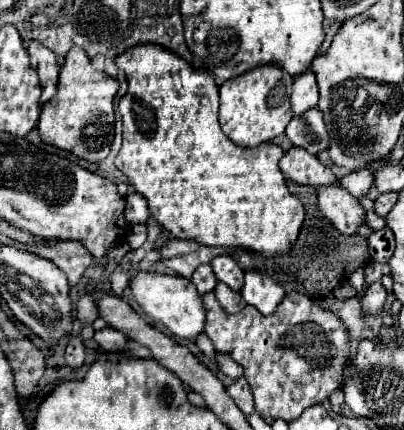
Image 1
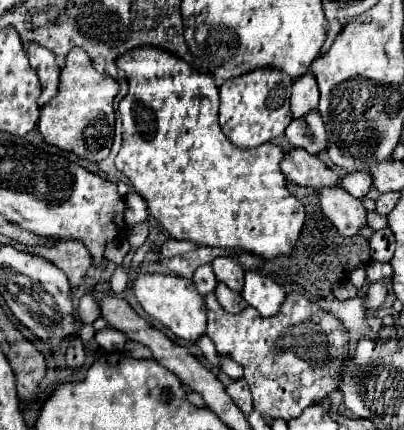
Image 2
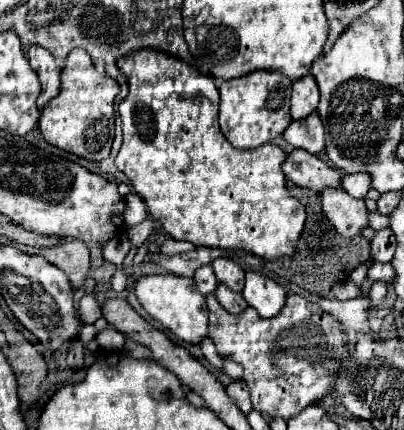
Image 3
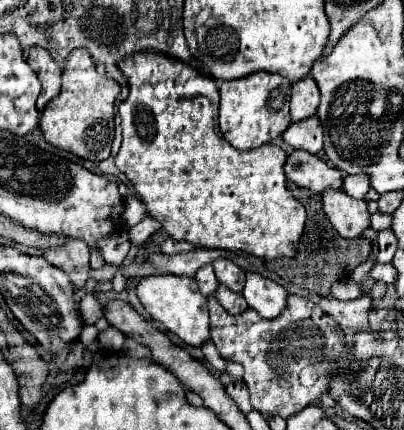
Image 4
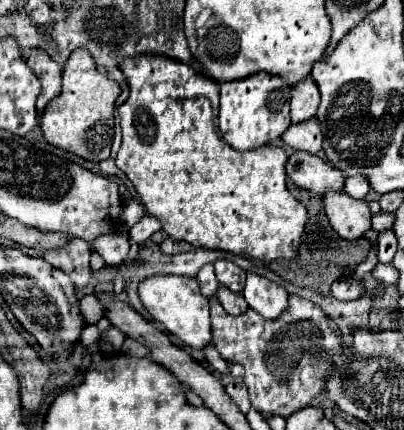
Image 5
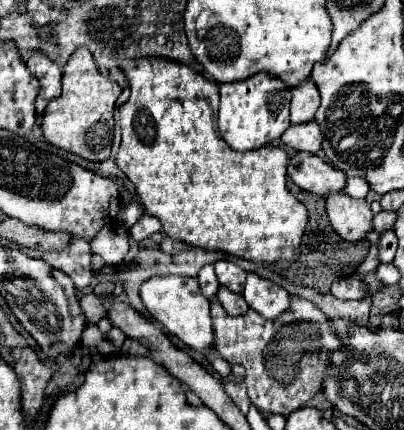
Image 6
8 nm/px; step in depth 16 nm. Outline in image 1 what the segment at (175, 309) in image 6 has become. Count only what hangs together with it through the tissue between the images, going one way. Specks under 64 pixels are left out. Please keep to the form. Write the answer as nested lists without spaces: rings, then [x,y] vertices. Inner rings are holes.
[[[140,272],[130,284],[130,292],[134,294],[136,302],[142,306],[142,310],[162,322],[172,334],[186,338],[186,340],[196,340],[198,334],[204,332],[206,324],[206,308],[202,304],[202,296],[198,296],[196,286],[188,278],[180,276],[168,276],[168,274],[152,274],[152,272]]]

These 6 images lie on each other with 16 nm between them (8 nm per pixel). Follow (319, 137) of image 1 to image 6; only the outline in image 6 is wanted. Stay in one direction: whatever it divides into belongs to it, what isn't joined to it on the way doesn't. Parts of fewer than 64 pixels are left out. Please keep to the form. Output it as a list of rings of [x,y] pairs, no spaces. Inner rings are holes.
[[[316,122],[290,126],[282,134],[280,140],[298,152],[310,152],[310,154],[316,154],[322,146],[322,134],[320,134],[320,128],[316,126]]]

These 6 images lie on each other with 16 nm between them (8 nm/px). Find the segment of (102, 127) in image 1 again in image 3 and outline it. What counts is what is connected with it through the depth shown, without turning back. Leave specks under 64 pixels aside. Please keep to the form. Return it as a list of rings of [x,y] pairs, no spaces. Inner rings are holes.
[[[74,48],[62,70],[62,88],[56,98],[52,98],[40,114],[40,130],[48,144],[72,152],[80,158],[100,162],[110,156],[114,140],[114,98],[120,86],[116,80],[96,72],[92,58],[84,48]]]

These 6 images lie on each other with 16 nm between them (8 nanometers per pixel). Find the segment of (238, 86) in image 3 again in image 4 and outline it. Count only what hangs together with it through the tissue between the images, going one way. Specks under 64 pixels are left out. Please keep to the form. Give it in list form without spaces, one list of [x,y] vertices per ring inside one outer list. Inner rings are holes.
[[[256,72],[240,80],[220,84],[220,114],[218,126],[226,142],[236,150],[252,150],[284,134],[290,120],[290,82],[280,74]]]

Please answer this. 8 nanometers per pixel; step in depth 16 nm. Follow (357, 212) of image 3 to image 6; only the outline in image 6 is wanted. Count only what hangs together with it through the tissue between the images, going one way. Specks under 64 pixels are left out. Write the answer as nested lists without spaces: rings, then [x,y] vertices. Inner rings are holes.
[[[342,194],[326,198],[326,212],[332,228],[348,242],[360,242],[372,230],[372,210],[366,200],[356,200]]]

